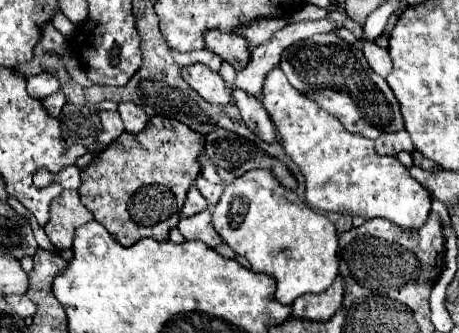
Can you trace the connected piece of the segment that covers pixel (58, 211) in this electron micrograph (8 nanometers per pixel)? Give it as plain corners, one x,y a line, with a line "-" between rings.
63,190
55,200
51,200
51,216
43,230
57,250
67,250
73,244
75,228
89,220
93,220
93,216
79,202
77,190

